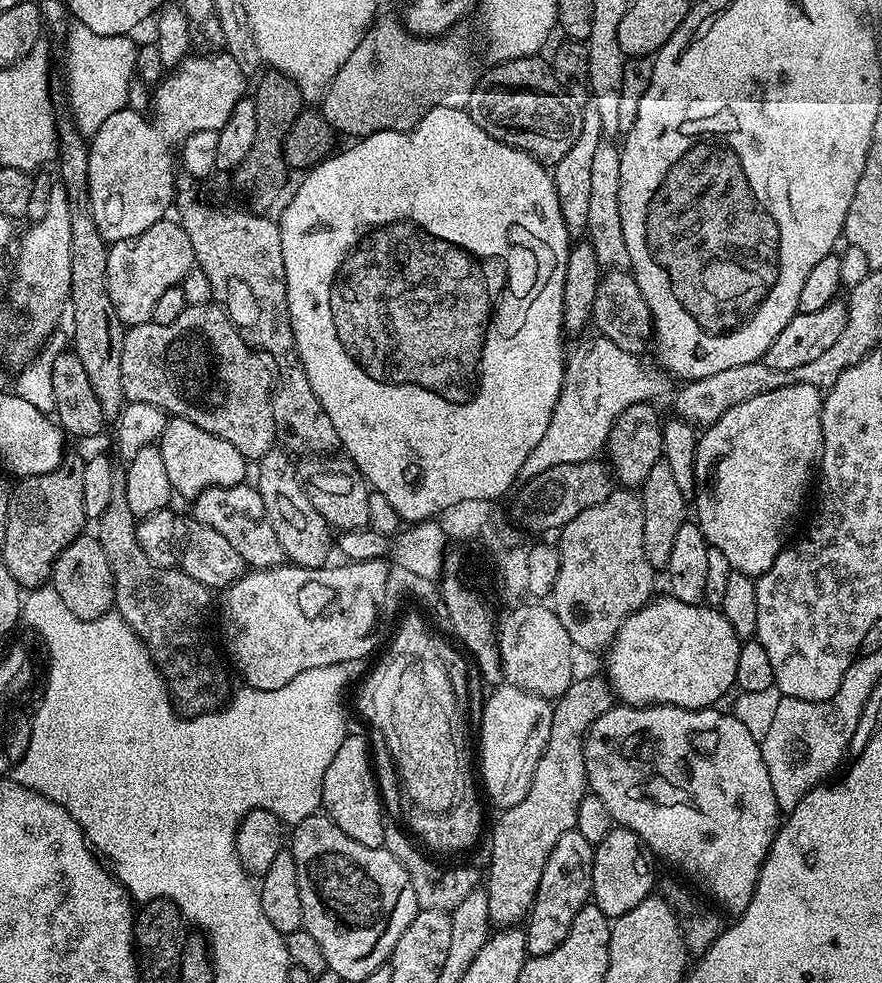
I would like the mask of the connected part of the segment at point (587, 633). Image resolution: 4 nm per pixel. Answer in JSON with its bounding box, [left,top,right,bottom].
[550,490,658,651]

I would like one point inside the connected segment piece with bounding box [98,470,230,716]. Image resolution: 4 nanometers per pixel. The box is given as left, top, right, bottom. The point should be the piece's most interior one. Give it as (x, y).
(164, 606)

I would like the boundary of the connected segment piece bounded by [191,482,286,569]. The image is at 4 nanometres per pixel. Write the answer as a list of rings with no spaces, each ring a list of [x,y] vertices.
[[[248,482],[238,486],[214,486],[202,490],[202,494],[198,494],[191,504],[191,519],[218,530],[218,534],[222,534],[222,538],[226,538],[238,554],[242,554],[245,565],[258,569],[278,568],[285,563],[282,542],[278,542],[278,534],[274,534],[274,526],[266,514],[259,488]]]

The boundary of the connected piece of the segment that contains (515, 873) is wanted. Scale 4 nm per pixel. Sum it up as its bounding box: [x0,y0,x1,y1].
[486,675,614,926]

